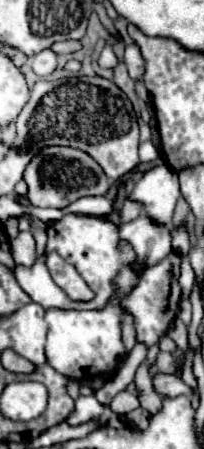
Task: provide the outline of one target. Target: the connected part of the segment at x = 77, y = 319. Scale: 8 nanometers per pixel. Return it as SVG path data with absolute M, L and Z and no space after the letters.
M109 304L109 308L101 312L47 310L47 364L73 380L81 380L85 376L113 376L121 362L121 354L125 352L121 342L121 316L123 312L117 304Z

